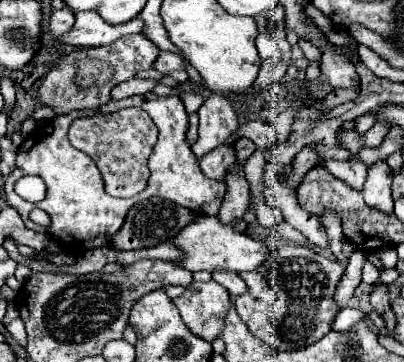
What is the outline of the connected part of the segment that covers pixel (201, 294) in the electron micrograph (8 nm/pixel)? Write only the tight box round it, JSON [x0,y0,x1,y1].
[174,281,230,341]

